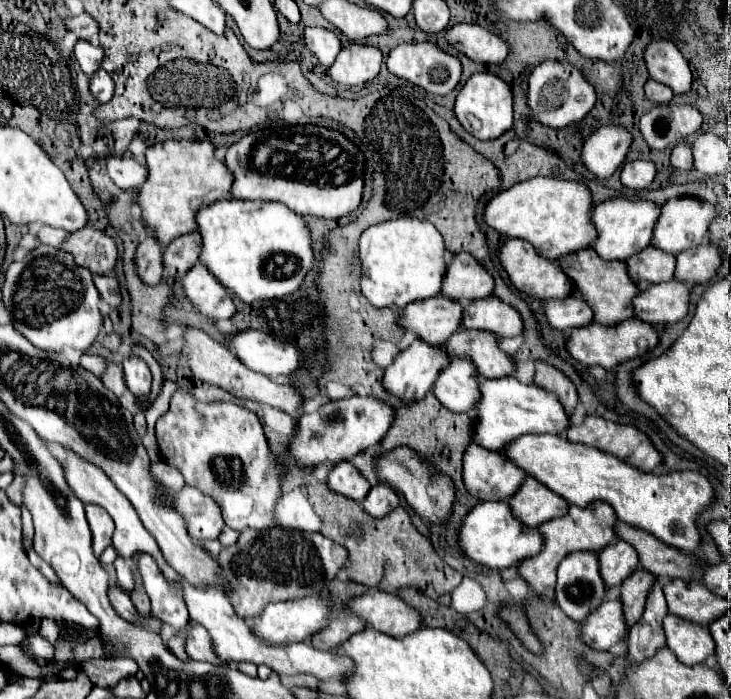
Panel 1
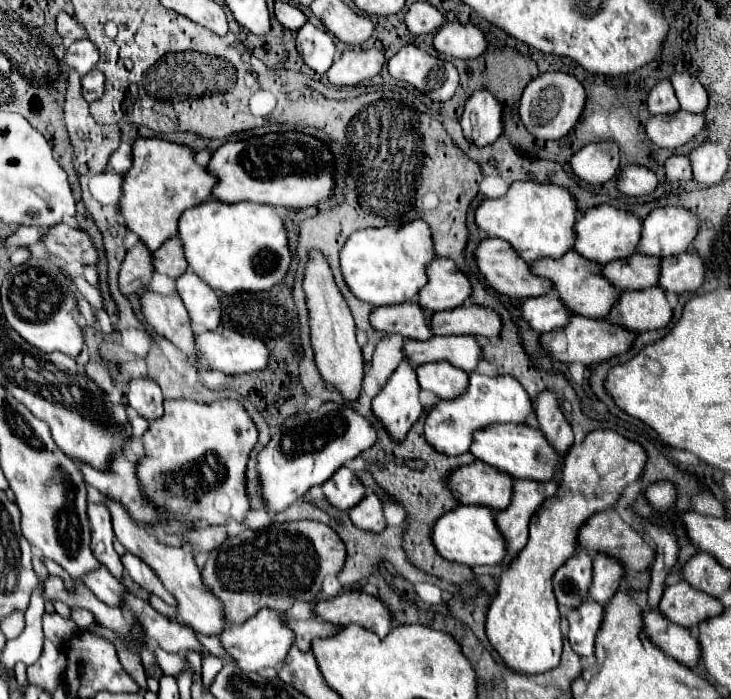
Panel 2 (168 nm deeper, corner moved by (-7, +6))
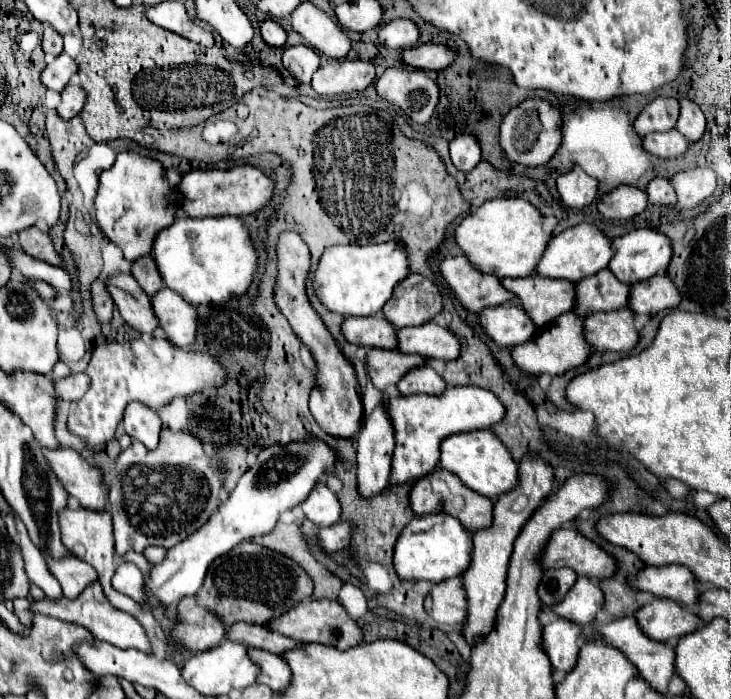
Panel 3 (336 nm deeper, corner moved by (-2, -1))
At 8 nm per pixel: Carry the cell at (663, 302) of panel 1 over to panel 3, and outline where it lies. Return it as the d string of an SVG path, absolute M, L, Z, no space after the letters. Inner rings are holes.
M628 308L596 312L584 320L584 340L596 352L628 352L638 342L634 316Z

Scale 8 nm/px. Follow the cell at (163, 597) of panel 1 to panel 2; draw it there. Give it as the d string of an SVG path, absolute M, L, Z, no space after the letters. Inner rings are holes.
M125 553L125 555L121 557L121 561L123 561L125 569L129 571L131 579L133 579L137 585L141 585L141 587L143 587L145 591L149 591L149 593L159 595L167 605L177 607L177 599L163 587L161 579L153 573L153 569L151 569L149 565L145 565L145 561L141 561L139 557L135 557L133 553Z

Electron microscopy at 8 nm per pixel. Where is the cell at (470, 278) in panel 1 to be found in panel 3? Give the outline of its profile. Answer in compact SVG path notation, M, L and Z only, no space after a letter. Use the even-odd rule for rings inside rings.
M408 274L402 284L396 284L392 298L382 308L382 316L396 328L420 326L430 322L442 310L438 288L424 276Z

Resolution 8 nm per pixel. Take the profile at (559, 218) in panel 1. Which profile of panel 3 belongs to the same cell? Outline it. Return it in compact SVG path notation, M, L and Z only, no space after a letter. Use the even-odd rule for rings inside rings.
M494 198L468 214L454 232L454 240L472 268L496 278L532 276L532 264L540 260L550 236L542 230L544 216L520 198Z

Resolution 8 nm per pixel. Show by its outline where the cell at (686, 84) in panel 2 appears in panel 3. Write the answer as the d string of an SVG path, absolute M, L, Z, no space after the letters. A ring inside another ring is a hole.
M680 100L680 118L676 124L676 130L688 140L688 142L698 142L704 134L704 126L706 126L706 118L702 114L702 110L690 102L690 100Z

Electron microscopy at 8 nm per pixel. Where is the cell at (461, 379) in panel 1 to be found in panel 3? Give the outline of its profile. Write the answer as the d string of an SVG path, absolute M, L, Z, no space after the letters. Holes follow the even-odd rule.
M422 364L422 366L408 370L408 374L398 382L398 390L404 396L408 396L408 394L442 394L446 390L446 386L444 386L442 376L430 364Z

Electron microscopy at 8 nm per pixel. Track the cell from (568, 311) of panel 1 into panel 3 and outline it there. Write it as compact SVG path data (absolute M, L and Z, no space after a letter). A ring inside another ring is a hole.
M502 304L496 308L486 308L478 316L480 330L488 340L492 340L498 346L516 346L524 344L528 336L536 334L536 328L532 328L532 320L516 308L516 304Z

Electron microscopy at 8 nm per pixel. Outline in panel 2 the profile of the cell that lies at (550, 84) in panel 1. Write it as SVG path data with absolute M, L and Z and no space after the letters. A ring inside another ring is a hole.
M547 71L531 79L529 85L525 87L519 105L519 115L523 125L537 139L561 139L575 127L575 123L583 115L585 101L587 101L587 93L573 75L563 71Z

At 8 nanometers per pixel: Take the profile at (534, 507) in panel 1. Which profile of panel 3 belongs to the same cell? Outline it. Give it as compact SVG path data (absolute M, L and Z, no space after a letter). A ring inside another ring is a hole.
M524 456L520 462L520 484L512 488L510 492L502 494L498 502L494 504L494 520L488 528L472 534L472 558L470 566L462 574L462 588L466 592L466 604L468 604L468 616L462 628L462 636L466 638L468 646L474 646L480 638L484 638L494 628L496 610L504 598L506 590L506 570L512 556L514 540L518 538L522 526L530 520L530 516L542 506L542 502L552 494L554 490L554 474L552 468L542 462L540 458Z

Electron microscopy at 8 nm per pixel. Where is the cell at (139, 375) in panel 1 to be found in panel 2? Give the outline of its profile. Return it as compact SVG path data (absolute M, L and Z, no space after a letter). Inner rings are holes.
M151 377L131 379L127 401L145 419L159 419L163 413L163 395L157 381Z

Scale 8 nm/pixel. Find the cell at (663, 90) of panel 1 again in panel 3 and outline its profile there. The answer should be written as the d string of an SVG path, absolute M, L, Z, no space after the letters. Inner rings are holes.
M654 98L636 118L634 128L638 136L646 136L650 132L668 132L676 126L680 114L680 104L676 98Z

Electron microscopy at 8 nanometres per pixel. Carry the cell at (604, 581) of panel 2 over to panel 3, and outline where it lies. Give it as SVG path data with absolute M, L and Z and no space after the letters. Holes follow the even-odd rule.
M578 578L562 602L542 610L552 610L556 616L588 628L588 624L592 624L602 604L604 604L604 594L598 588L598 584L588 578Z

